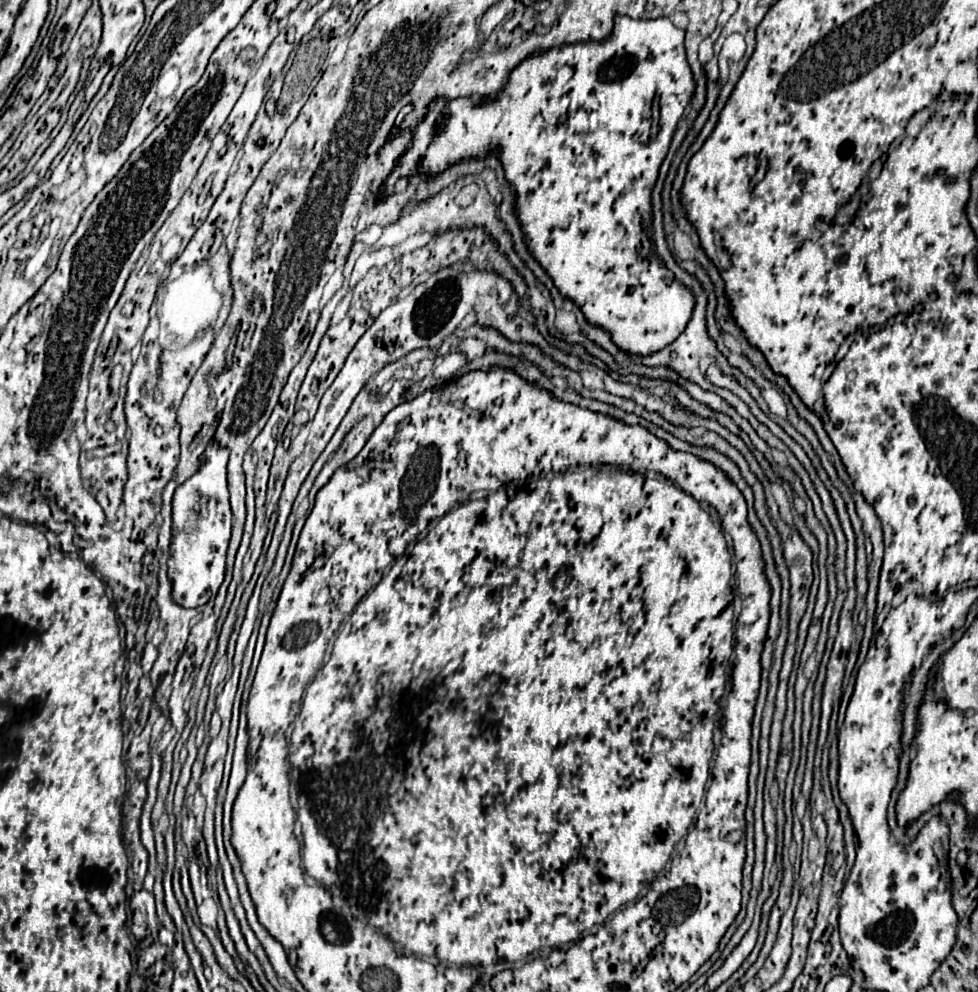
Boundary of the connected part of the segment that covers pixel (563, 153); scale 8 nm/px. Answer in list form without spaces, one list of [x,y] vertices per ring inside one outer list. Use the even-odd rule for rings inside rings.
[[[616,16],[614,22],[614,32],[610,36],[610,40],[606,42],[594,42],[594,44],[566,44],[566,46],[556,46],[544,54],[534,54],[528,60],[524,60],[522,64],[518,64],[508,78],[508,84],[504,86],[504,90],[498,94],[498,98],[486,106],[476,106],[476,102],[472,102],[472,98],[458,98],[458,100],[438,100],[430,112],[426,114],[426,118],[418,124],[418,128],[414,130],[414,140],[412,140],[412,148],[398,160],[394,172],[390,174],[390,178],[382,184],[382,192],[390,194],[396,186],[398,180],[408,178],[412,174],[440,174],[444,168],[448,168],[450,164],[466,158],[466,156],[486,156],[494,146],[498,146],[500,152],[500,160],[502,166],[506,170],[506,180],[512,182],[514,190],[518,192],[518,218],[522,224],[524,234],[528,236],[528,246],[532,250],[532,254],[536,256],[536,260],[542,264],[542,268],[552,276],[554,284],[558,286],[560,294],[574,300],[584,316],[588,318],[588,322],[602,326],[604,330],[610,332],[612,340],[616,342],[618,348],[622,348],[624,352],[630,354],[652,354],[662,350],[664,346],[668,346],[670,342],[674,342],[686,328],[688,320],[692,318],[692,308],[696,304],[696,298],[692,296],[692,292],[680,284],[676,280],[676,276],[664,266],[664,262],[656,256],[652,242],[650,242],[650,224],[652,224],[652,186],[658,178],[658,170],[668,154],[670,142],[674,138],[678,120],[682,118],[684,108],[692,102],[696,90],[696,82],[694,82],[694,74],[692,68],[688,64],[686,58],[686,48],[684,48],[684,30],[676,28],[670,18],[656,18],[656,20],[632,20],[628,16]],[[442,112],[450,112],[450,120],[446,124],[446,128],[440,134],[434,134],[434,122],[438,120],[438,116]]]

